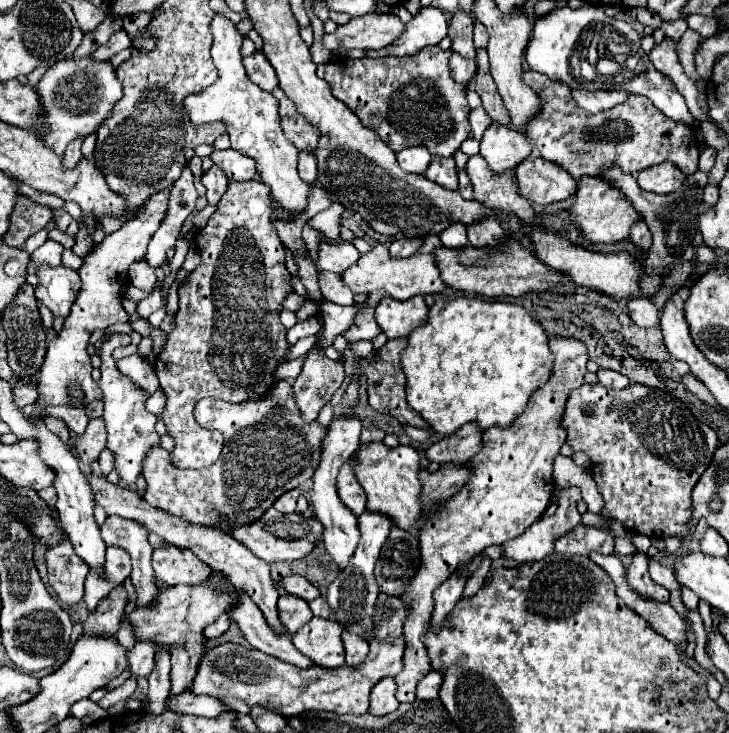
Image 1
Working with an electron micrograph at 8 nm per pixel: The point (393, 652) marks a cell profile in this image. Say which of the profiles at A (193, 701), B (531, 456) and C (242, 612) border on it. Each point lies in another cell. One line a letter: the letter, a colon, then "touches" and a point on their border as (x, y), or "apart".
A: touches (213, 698)
B: touches (402, 656)
C: touches (279, 659)

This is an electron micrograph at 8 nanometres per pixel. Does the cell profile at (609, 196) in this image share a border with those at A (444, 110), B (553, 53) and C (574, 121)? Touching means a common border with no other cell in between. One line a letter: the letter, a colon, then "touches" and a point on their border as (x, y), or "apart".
A: apart
B: apart
C: touches (589, 175)

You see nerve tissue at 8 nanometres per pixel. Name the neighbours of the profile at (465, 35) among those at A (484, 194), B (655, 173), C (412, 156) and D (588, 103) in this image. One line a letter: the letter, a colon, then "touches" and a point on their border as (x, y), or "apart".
A: apart
B: apart
C: apart
D: apart

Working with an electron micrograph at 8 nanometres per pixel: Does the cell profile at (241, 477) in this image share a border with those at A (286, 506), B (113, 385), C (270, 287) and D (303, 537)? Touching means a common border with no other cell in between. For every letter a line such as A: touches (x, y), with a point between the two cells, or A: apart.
A: touches (284, 493)
B: touches (145, 455)
C: touches (227, 402)
D: touches (252, 522)

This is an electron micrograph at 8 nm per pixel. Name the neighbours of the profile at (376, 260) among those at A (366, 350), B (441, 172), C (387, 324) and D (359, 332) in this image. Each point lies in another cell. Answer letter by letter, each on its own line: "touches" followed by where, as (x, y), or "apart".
A: apart
B: apart
C: touches (405, 299)
D: touches (361, 294)

